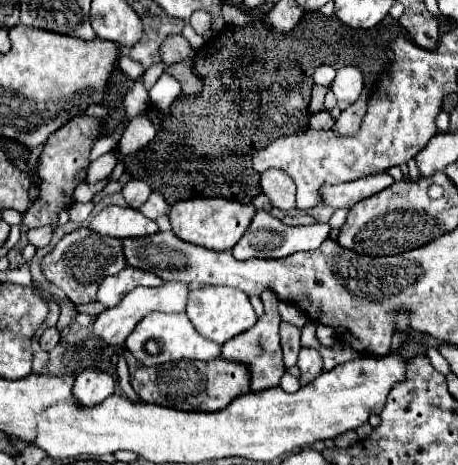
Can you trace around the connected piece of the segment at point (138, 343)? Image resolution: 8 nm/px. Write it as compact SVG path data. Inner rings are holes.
M149 313L145 315L137 327L131 331L127 337L127 349L135 355L137 361L141 361L147 367L153 367L157 363L167 363L167 361L179 361L179 359L199 359L199 361L211 361L221 355L221 347L205 337L201 337L195 327L191 325L189 317L185 313ZM147 341L155 341L159 347L157 355L151 355L145 345Z

